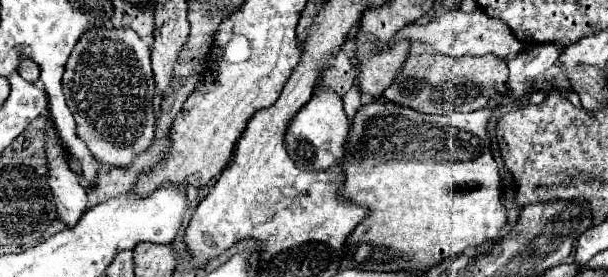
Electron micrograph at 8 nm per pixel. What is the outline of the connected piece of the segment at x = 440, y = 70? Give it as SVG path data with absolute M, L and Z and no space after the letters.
M421 53L409 55L403 71L385 89L383 97L399 105L417 109L421 113L447 115L455 111L477 111L487 105L487 101L505 89L507 81L507 61L489 53L483 57L449 57L441 53Z

